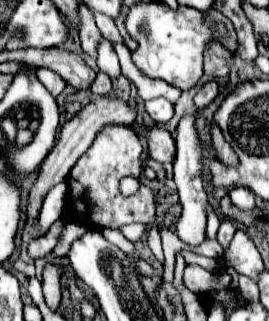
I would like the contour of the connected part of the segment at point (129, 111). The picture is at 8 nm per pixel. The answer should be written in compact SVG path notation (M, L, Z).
M99 96L95 98L91 104L83 106L71 120L67 120L59 132L59 138L57 138L57 144L55 148L51 150L51 154L43 160L41 164L41 170L37 174L37 180L35 184L31 186L29 190L29 196L27 196L27 224L31 224L33 220L39 218L39 210L41 210L41 204L47 196L47 192L59 184L59 182L65 182L71 168L75 166L75 162L87 152L87 148L93 144L93 140L97 138L97 134L105 128L105 126L111 126L111 124L133 124L137 120L137 110L133 106L129 106L129 102L117 98L117 96Z

